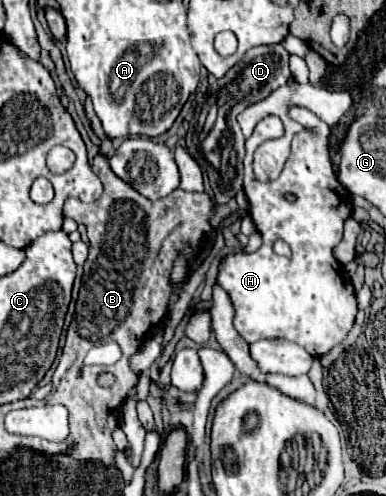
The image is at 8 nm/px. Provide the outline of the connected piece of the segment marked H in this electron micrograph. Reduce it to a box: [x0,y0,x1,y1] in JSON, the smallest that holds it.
[216,108,356,358]

